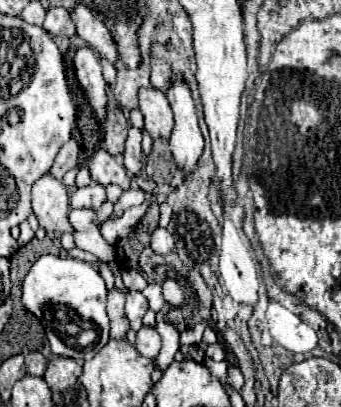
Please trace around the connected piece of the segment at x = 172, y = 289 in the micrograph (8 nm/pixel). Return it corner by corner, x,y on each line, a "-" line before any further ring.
165,280
165,282
161,284
161,290
163,290
163,300
165,300
169,306
177,308
177,306
183,304
185,296
183,296
183,290
179,288
179,284
177,284
175,280

